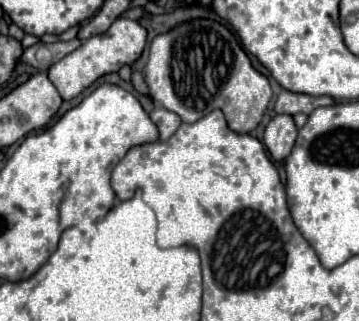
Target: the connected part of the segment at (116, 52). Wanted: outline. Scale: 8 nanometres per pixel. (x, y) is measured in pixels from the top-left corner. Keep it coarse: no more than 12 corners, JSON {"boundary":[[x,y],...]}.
{"boundary":[[118,17],[48,69],[62,99],[132,65],[148,33]]}

